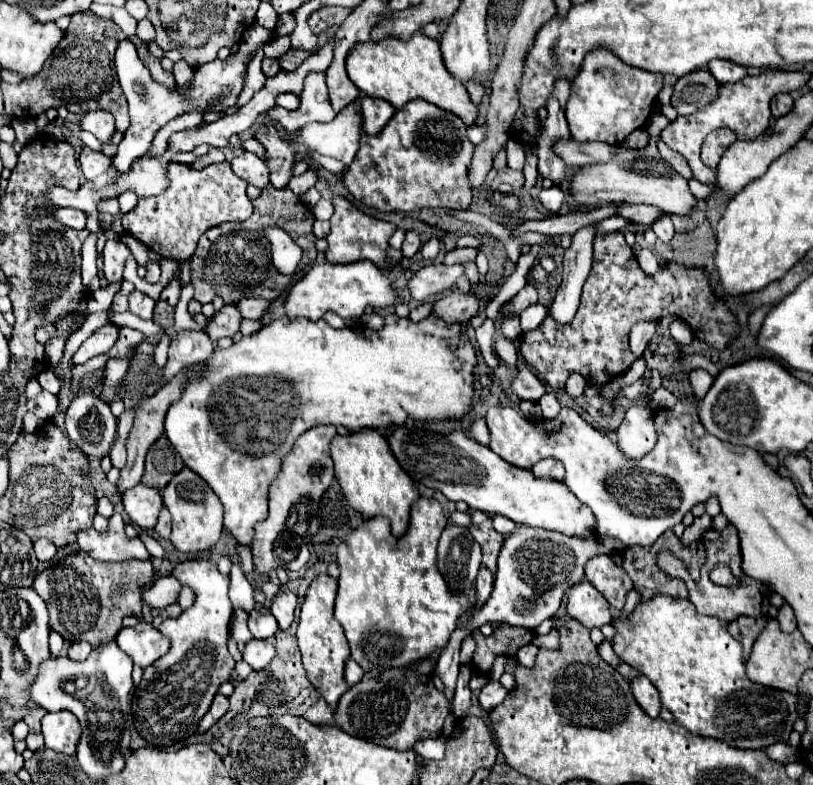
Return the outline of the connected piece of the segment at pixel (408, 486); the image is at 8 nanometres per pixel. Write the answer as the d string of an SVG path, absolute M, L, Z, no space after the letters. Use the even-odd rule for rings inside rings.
M364 428L350 436L334 438L330 454L334 460L336 478L342 486L348 504L356 512L360 512L362 518L386 516L392 524L392 534L396 538L402 538L410 524L410 508L420 498L420 492L416 490L412 478L394 460L386 438L378 430Z

